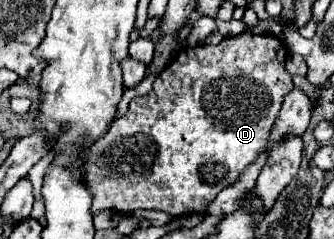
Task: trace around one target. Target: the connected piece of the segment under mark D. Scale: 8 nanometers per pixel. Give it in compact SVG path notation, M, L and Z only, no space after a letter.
M239 34L239 36L231 36L231 38L223 38L217 46L211 44L203 44L203 46L195 46L195 48L183 48L177 52L177 56L171 60L171 66L167 66L167 70L163 70L163 74L159 74L159 78L155 78L153 82L153 90L147 96L137 96L129 102L129 110L125 116L121 116L119 120L115 120L109 128L109 132L99 138L89 154L87 154L87 162L85 162L85 180L93 190L93 208L91 212L97 214L99 210L119 210L121 214L129 214L137 208L143 210L159 210L159 212L167 212L167 214L191 214L201 212L207 202L211 202L223 188L227 188L229 184L237 182L241 172L255 162L255 158L259 158L259 154L265 150L267 146L267 138L271 134L271 126L275 124L275 118L281 110L283 104L283 96L293 88L293 80L291 74L285 70L285 60L287 60L287 48L283 46L283 42L275 36L267 36L267 34Z

